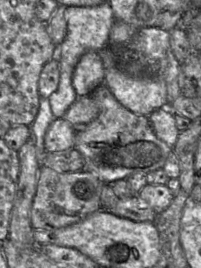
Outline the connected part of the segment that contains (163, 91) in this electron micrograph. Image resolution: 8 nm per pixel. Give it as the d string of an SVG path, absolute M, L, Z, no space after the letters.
M106 47L102 51L105 76L104 84L115 98L133 113L149 116L153 111L167 108L167 88L156 77L134 77L116 63L116 55Z

